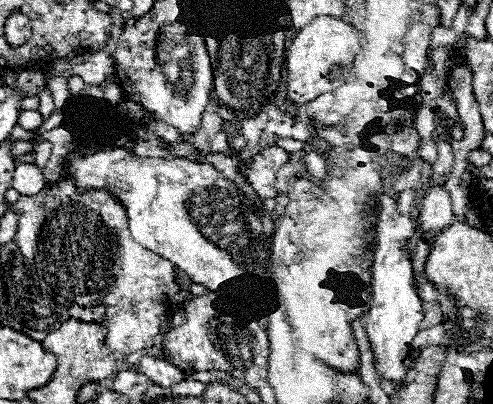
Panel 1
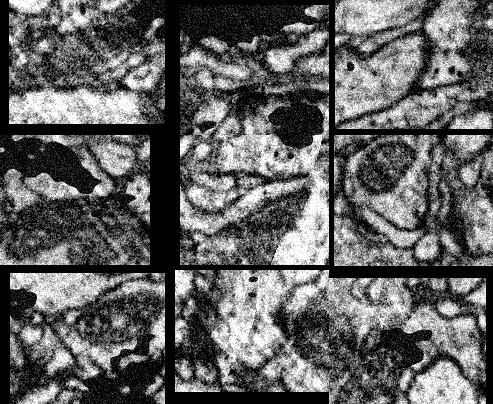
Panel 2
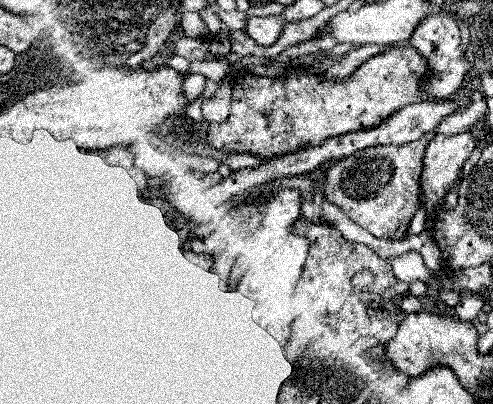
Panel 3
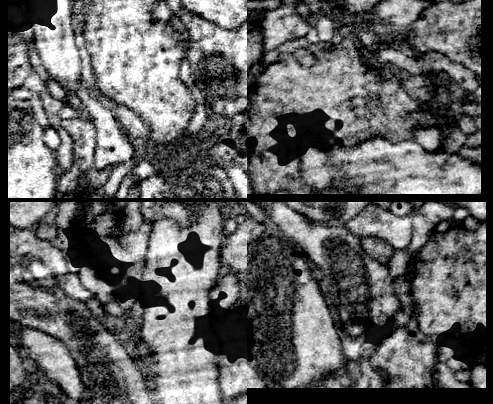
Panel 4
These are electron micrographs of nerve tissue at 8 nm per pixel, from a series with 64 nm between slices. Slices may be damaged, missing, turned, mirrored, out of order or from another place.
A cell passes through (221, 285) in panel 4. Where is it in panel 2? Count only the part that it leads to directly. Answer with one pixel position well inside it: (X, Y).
(118, 160)

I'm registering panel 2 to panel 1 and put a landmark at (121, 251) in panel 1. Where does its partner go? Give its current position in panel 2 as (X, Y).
(326, 286)

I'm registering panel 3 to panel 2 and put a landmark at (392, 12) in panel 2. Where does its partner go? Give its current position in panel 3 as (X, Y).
(374, 27)

